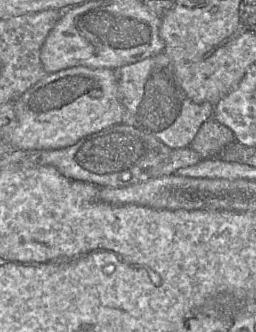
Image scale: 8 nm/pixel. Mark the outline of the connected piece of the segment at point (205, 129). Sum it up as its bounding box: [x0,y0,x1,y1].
[191,118,235,159]

